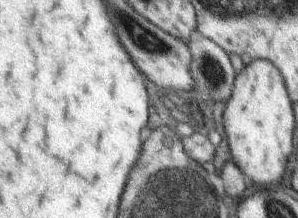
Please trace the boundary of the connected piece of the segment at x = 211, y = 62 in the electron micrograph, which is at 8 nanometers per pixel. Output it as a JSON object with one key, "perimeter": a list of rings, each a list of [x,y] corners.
{"perimeter":[[[195,36],[185,44],[189,54],[192,55],[188,64],[192,74],[189,102],[191,102],[191,109],[198,114],[197,118],[199,118],[200,111],[192,106],[192,100],[195,100],[197,104],[229,100],[235,72],[227,58],[227,53],[207,37]]]}

